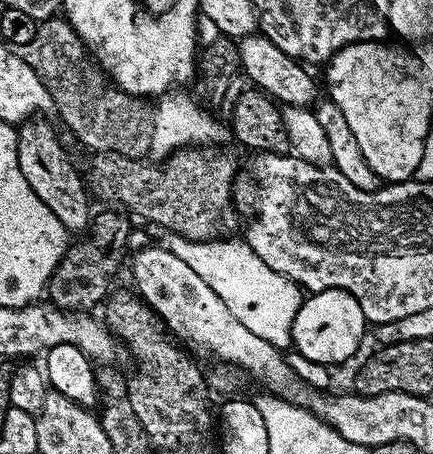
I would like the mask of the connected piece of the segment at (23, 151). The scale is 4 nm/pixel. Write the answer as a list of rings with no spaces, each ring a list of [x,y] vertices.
[[[34,116],[28,118],[20,123],[17,133],[17,146],[16,156],[19,161],[19,168],[23,173],[24,179],[27,180],[27,184],[30,184],[31,190],[39,197],[39,200],[46,204],[47,208],[50,208],[55,213],[61,223],[65,226],[65,229],[70,233],[76,234],[77,231],[86,231],[92,221],[93,210],[89,208],[89,202],[91,198],[86,188],[84,179],[81,178],[65,151],[63,146],[59,142],[59,138],[54,128],[45,120],[43,116]]]

